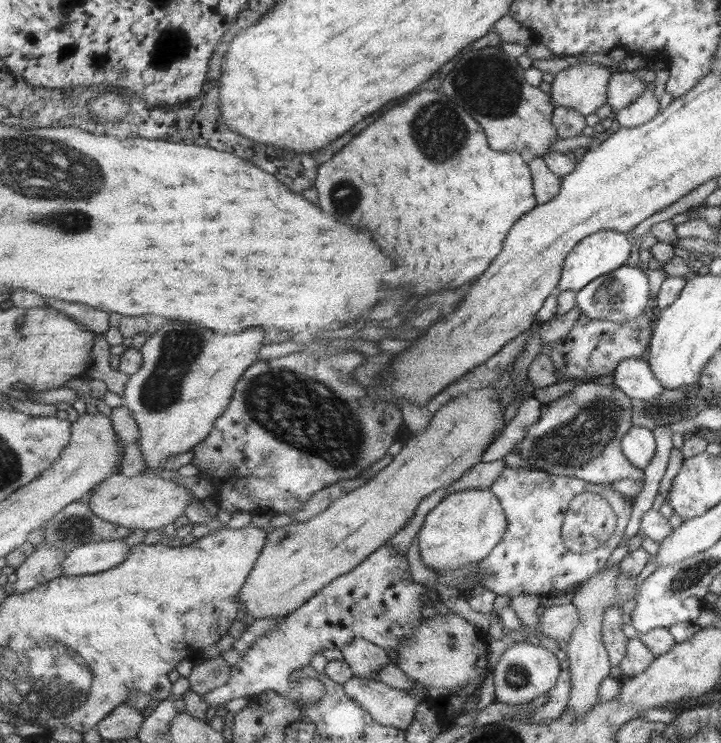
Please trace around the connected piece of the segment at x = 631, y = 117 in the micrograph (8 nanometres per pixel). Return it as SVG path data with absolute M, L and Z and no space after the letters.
M646 84L644 93L630 103L628 107L618 110L616 119L622 127L637 127L652 120L660 110L658 98L654 95L653 86Z

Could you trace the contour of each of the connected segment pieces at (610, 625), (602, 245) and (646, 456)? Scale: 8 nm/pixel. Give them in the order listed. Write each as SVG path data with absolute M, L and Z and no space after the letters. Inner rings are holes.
M614 604L604 612L604 620L602 620L602 641L608 649L614 667L625 660L624 656L628 650L629 638L622 631L622 614L622 606Z
M602 230L589 236L568 256L565 272L558 290L581 291L583 288L588 287L590 283L593 283L598 276L606 275L608 272L616 271L617 268L625 266L628 258L630 258L632 247L626 233L616 230Z
M630 428L621 441L621 449L624 450L625 456L639 470L644 470L650 463L656 448L654 434L646 428Z

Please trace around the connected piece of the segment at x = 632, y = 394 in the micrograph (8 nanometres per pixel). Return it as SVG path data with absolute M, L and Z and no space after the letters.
M642 358L624 359L614 369L613 385L625 393L630 400L652 400L666 390L656 381L650 366Z

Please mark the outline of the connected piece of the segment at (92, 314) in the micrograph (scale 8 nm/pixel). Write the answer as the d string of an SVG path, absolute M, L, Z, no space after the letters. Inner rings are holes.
M47 298L47 300L50 307L66 312L68 316L72 316L74 320L80 320L86 328L96 333L106 333L110 328L110 314L106 310L98 310L78 302L66 302L60 298Z

